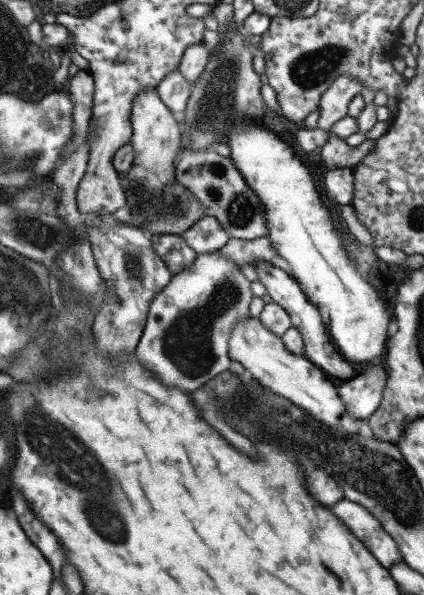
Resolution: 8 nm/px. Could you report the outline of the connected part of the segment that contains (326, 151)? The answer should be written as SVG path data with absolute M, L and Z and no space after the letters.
M329 130L325 143L316 154L319 154L327 170L342 167L351 168L371 151L373 145L373 139L364 139L358 146L350 148L344 140L335 137Z

